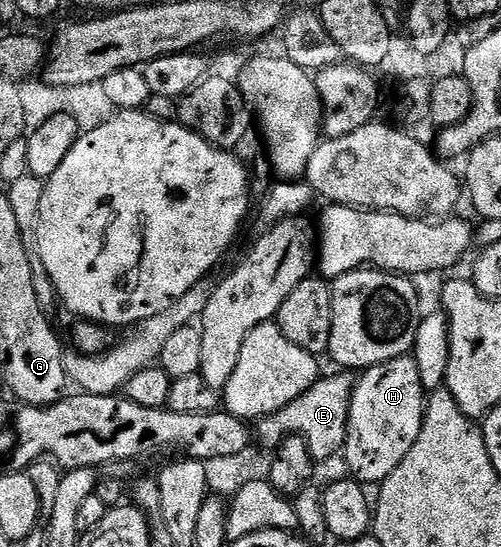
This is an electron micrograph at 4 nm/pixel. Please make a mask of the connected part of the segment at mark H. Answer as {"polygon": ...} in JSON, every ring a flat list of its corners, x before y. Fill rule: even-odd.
{"polygon":[[413,356,397,358,379,366,371,366,357,379,350,398,350,419,344,459,351,475,363,484,380,484,396,468,400,460,412,452,412,444,422,431,426,419,428,392,422,387,418,361]]}

